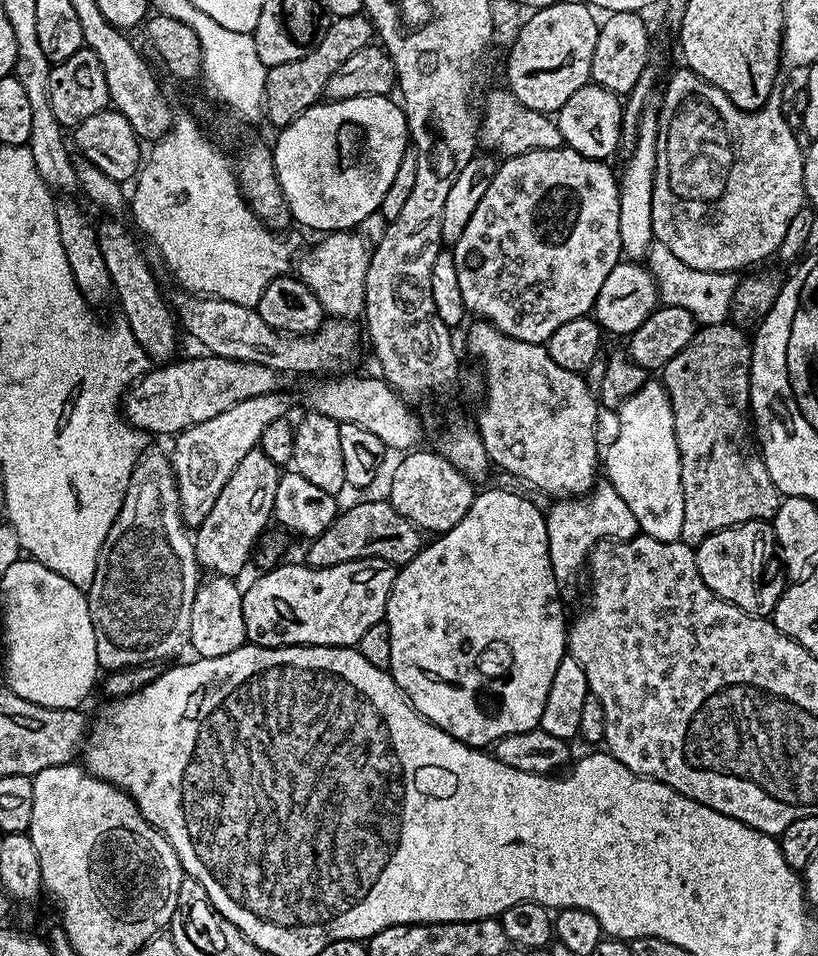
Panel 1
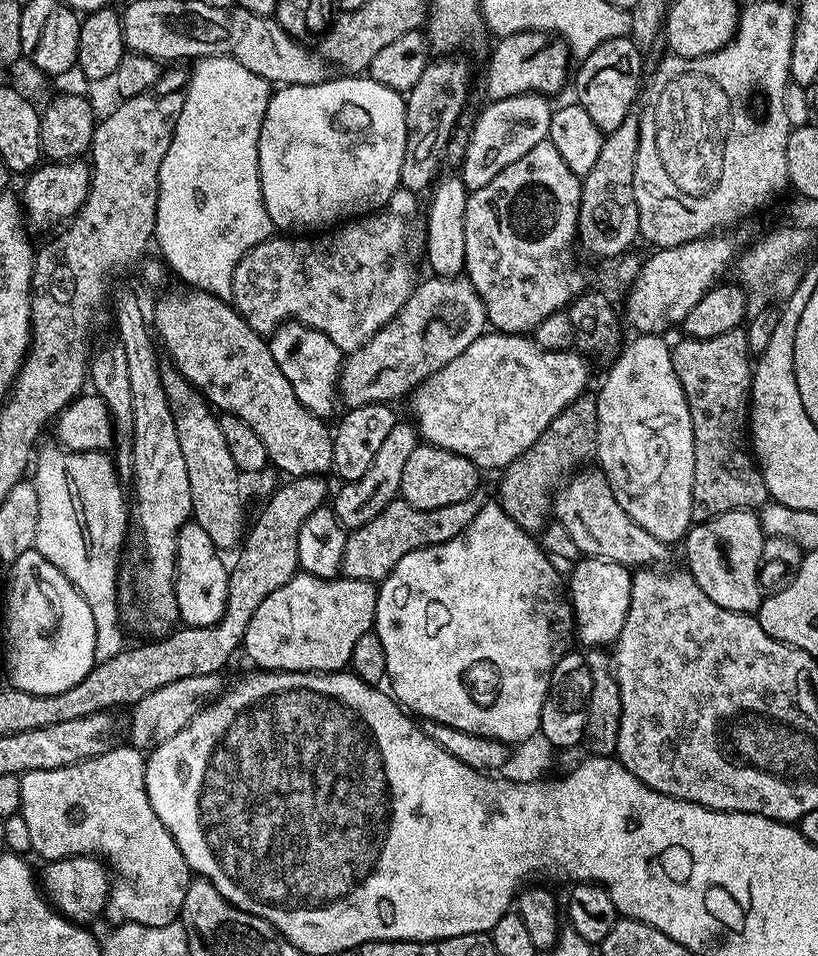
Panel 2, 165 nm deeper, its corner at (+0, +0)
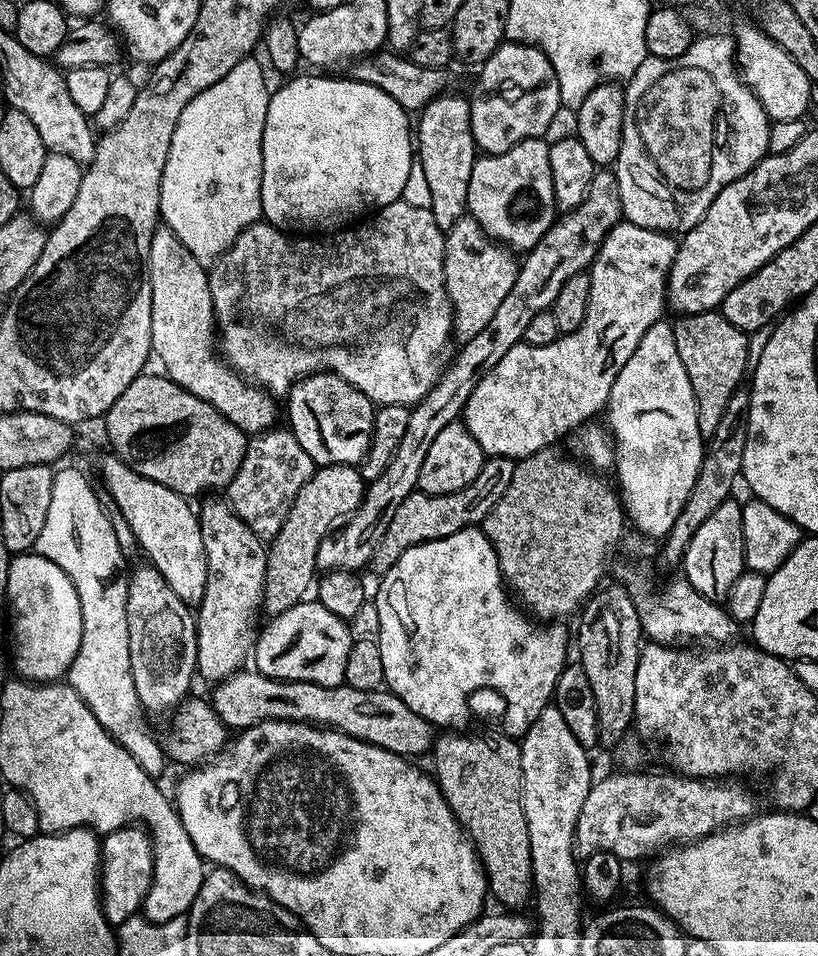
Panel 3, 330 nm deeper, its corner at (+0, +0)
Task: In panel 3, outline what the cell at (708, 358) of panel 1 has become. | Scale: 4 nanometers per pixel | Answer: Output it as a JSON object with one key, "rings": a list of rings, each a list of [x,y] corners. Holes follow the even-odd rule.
{"rings":[[[718,310],[681,315],[677,320],[680,321],[675,321],[672,329],[674,342],[678,342],[678,358],[682,358],[686,374],[690,374],[690,386],[694,390],[694,402],[698,410],[698,430],[707,438],[714,434],[734,390],[741,387],[743,380],[740,379],[743,378],[744,371],[745,376],[749,371],[749,337],[738,330],[738,326],[730,326],[730,322],[726,322]]]}

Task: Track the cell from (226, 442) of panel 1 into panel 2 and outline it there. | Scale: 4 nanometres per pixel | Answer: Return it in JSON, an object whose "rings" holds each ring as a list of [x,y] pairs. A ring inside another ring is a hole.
{"rings":[[[429,275],[415,285],[413,294],[402,306],[402,310],[382,330],[378,330],[358,350],[347,353],[346,359],[340,366],[339,395],[348,408],[357,408],[363,404],[382,404],[396,402],[399,396],[407,397],[416,391],[423,380],[430,378],[442,366],[454,362],[470,342],[485,335],[486,313],[482,298],[474,290],[471,281],[463,275],[434,276]]]}

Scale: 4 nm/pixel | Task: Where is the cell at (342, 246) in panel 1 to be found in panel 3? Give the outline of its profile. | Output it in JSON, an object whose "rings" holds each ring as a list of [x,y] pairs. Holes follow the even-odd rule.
{"rings":[[[403,198],[392,204],[387,204],[384,208],[371,213],[367,218],[361,219],[343,230],[324,234],[319,238],[305,238],[300,234],[289,234],[267,222],[251,224],[249,228],[242,230],[242,234],[238,234],[238,238],[228,247],[228,251],[224,253],[223,257],[211,265],[208,274],[216,326],[222,337],[223,359],[241,376],[251,380],[254,384],[259,384],[261,388],[276,398],[283,397],[293,381],[301,374],[327,370],[335,372],[337,376],[350,382],[350,386],[362,390],[362,394],[366,394],[366,398],[370,398],[373,405],[403,404],[411,406],[417,404],[440,380],[440,373],[444,371],[446,361],[450,356],[444,347],[447,346],[448,339],[453,339],[454,336],[452,310],[444,285],[445,235],[445,229],[440,228],[438,222],[434,222],[431,207],[412,206]]]}

